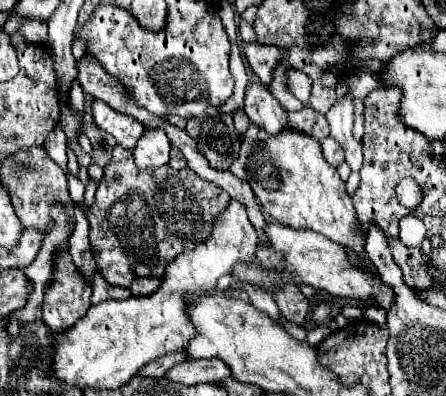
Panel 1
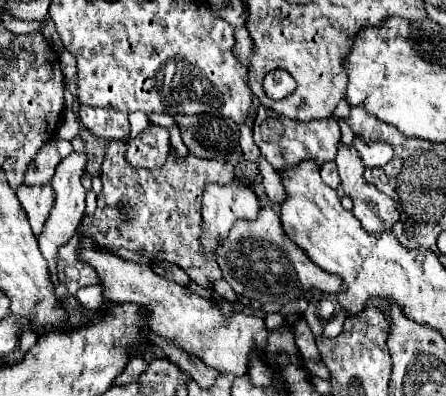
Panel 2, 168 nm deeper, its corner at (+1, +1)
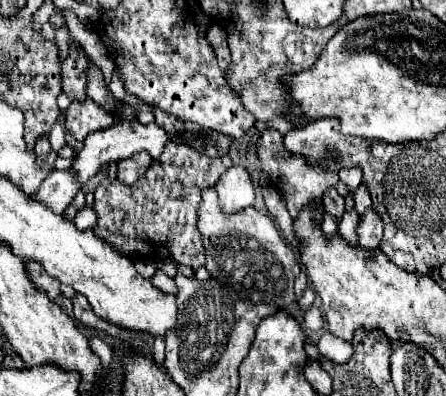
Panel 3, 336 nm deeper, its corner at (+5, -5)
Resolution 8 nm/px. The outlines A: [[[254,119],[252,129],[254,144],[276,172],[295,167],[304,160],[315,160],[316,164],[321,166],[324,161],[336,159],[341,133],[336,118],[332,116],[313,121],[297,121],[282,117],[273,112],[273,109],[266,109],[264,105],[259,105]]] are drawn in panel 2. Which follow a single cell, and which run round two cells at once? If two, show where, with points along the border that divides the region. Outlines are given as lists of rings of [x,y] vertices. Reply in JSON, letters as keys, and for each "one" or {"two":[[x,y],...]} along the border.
{"A":"one"}

